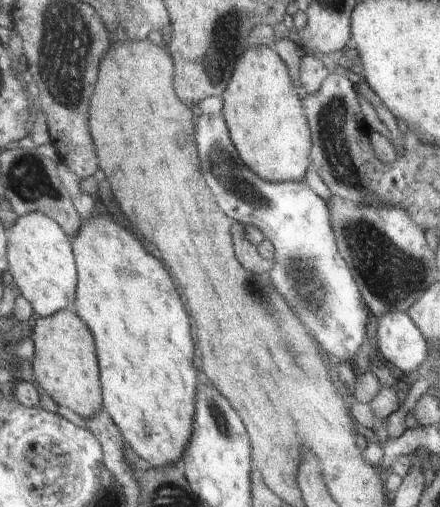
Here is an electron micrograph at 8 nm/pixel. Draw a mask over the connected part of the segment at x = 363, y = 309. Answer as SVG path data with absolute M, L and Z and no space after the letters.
M204 116L200 120L198 138L202 142L198 146L206 178L210 190L218 194L222 210L236 222L260 230L276 249L276 264L268 272L268 276L274 278L274 286L290 298L290 306L294 306L298 318L310 326L310 334L318 338L318 344L332 364L345 360L352 363L366 340L370 310L358 292L360 288L356 288L352 268L346 266L346 258L340 248L336 248L326 202L314 194L304 178L298 182L268 182L254 174L244 160L240 160L220 116Z

